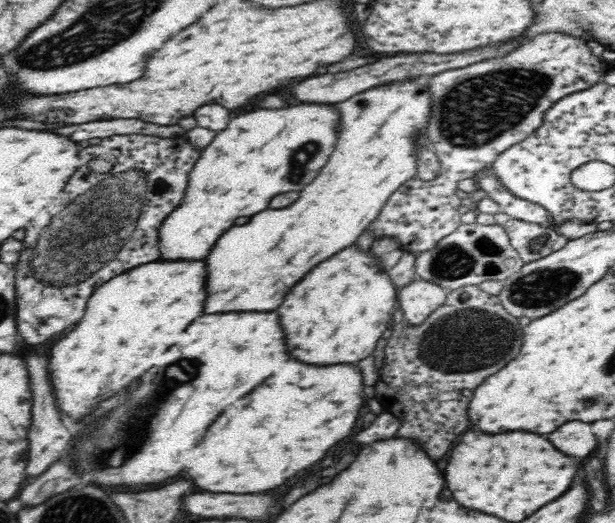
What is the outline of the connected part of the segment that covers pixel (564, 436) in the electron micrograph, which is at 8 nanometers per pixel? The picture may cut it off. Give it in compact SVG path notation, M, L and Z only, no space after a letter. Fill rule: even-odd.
M567 422L565 426L557 428L553 434L547 436L555 448L559 448L567 456L585 458L597 448L595 434L589 424L585 422Z

